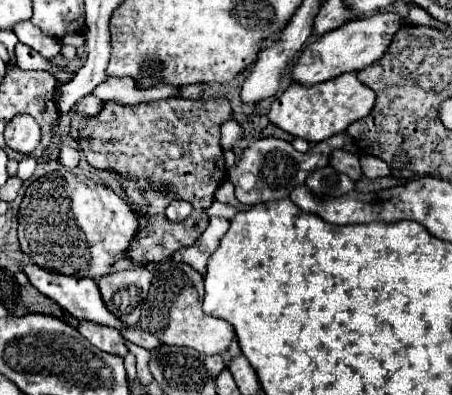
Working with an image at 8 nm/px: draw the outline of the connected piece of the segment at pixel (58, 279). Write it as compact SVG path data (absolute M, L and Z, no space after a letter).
M26 264L24 272L28 274L30 284L36 290L40 290L44 296L52 298L56 304L60 304L74 318L88 320L88 322L94 322L94 324L102 324L102 326L112 326L112 328L116 328L120 332L126 330L126 326L106 308L106 302L104 302L100 290L98 290L98 284L92 278L68 278L68 276L62 276L62 274L54 274L54 272L42 270L40 266L34 266L34 264Z

